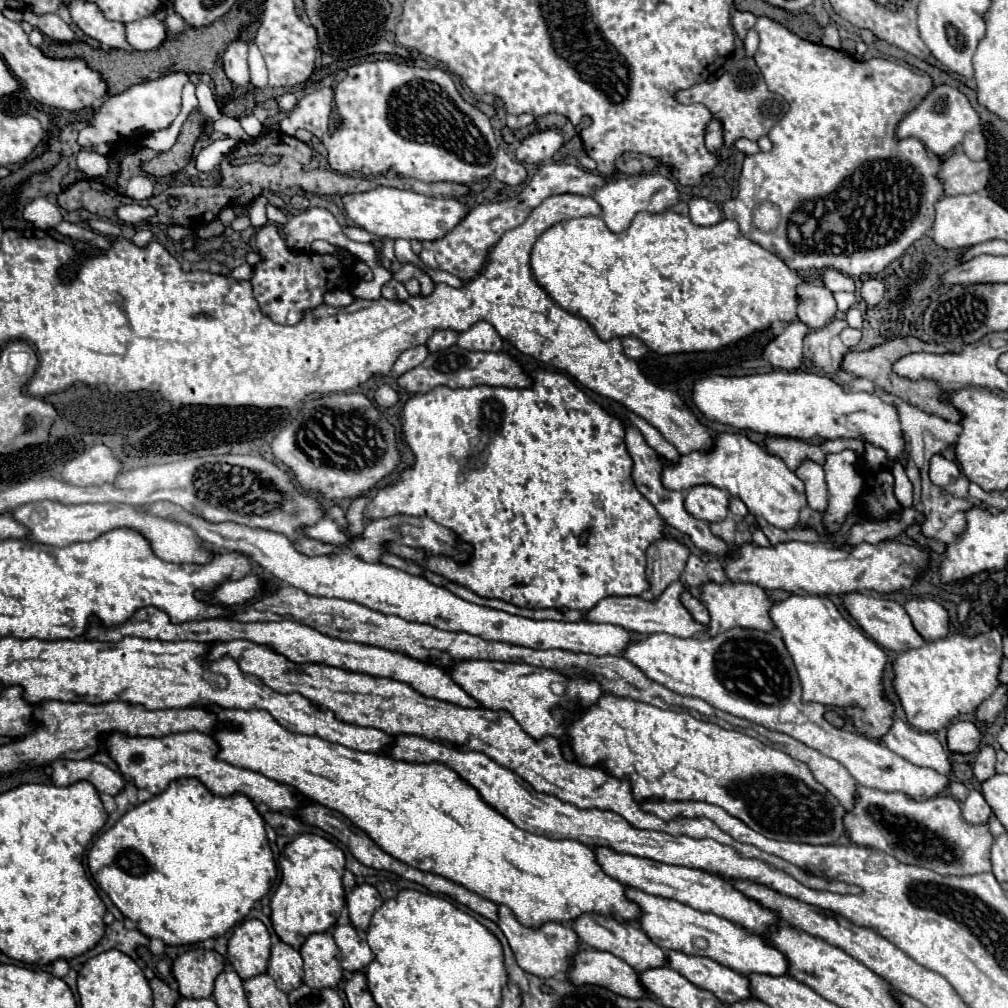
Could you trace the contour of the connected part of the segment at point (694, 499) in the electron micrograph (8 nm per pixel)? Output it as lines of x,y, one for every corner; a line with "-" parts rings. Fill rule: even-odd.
698,484
686,492
684,504
686,504
686,510
698,520
722,522
728,514
730,494
710,484

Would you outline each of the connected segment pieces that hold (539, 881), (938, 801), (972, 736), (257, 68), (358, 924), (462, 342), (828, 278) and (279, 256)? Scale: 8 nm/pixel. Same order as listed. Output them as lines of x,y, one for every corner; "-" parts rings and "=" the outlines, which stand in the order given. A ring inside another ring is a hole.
214,706
210,710
218,712
218,718
230,724
230,728
222,728
222,732
214,734
220,746
220,760
298,788
314,802
344,814
390,856
414,868
422,868
424,872
446,876
448,880
470,888
486,900
510,906
516,918
528,928
540,928
546,922
568,924
582,914
612,916
624,922
636,922
640,918
638,904
626,898
626,884
602,872
590,846
578,840
554,840
520,830
498,810
486,804
476,788
472,788
444,764
410,764
380,754
358,752
318,736
292,734
282,728
266,710
228,710
228,716
222,708
=
858,786
856,806
844,816
844,826
852,842
892,854
904,864
930,868
944,876
966,876
990,872
992,868
990,846
994,836
988,832
988,824
968,824
960,814
960,806
950,796
914,802
898,792
880,792
=
958,720
948,726
948,748
952,752
962,752
962,754
974,752
980,746
980,740
982,734
972,722
=
250,44
250,56
248,56
248,64
250,64
250,82
255,88
263,88
268,84
268,70
264,66
264,59
258,46
=
362,884
356,886
348,898
346,898
346,906
350,912
350,922
356,930
366,932
370,918
374,914
374,910
378,910
382,906
382,896
378,894
378,890
370,884
=
476,322
470,330
458,336
458,346
466,350
482,350
482,352
500,352
502,338
488,322
=
824,270
824,272
820,272
818,278
830,292
838,292
838,290
854,292
854,280
850,276
844,276
838,270
=
264,224
256,232
256,246
260,254
260,262
254,266
254,274
250,278
254,298
258,300
262,312
270,316
278,324
298,324
302,316
324,304
324,294
342,286
342,282
354,280
352,274
344,274
342,260
350,260
354,266
360,262
354,254
346,252
346,248
336,248
334,254
314,254
314,252
294,252
286,248
284,238
278,232
276,224

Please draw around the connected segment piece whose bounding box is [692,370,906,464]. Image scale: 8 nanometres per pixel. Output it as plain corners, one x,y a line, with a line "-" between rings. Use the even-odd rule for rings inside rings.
774,370
752,376
706,376
692,388
696,408
712,422
782,438
860,438
888,452
888,460
906,464
904,438
894,406
866,392
844,392
832,378
810,372

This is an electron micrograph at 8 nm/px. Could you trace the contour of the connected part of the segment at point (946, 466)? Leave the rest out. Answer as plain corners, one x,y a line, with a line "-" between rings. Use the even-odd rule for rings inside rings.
936,454
930,458
930,480
936,486
946,486
954,482
960,476
958,464
952,460
946,460
942,454

